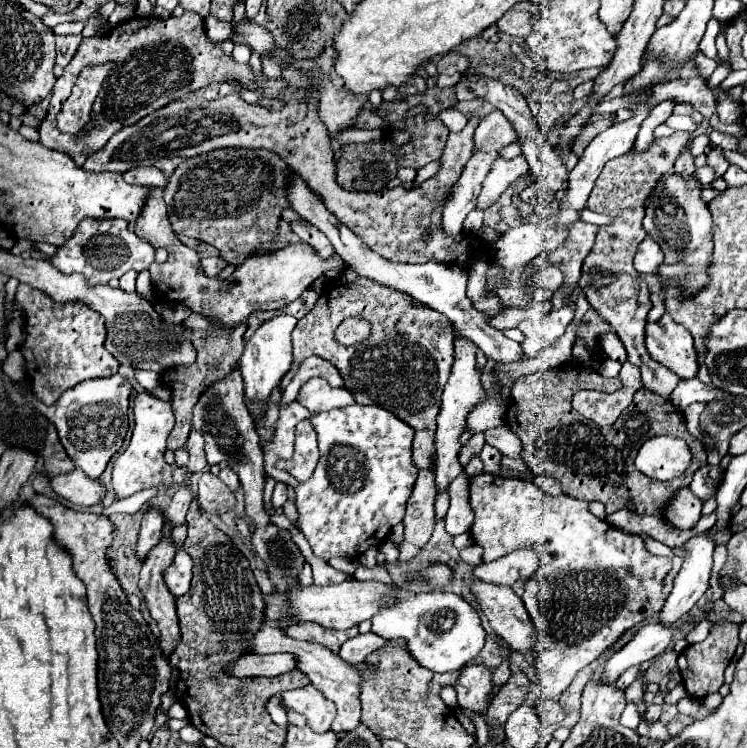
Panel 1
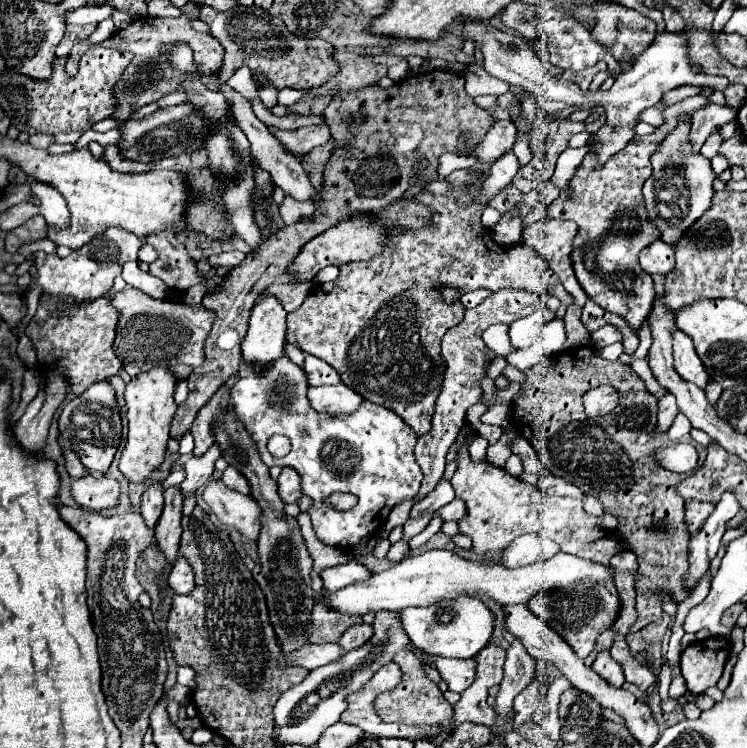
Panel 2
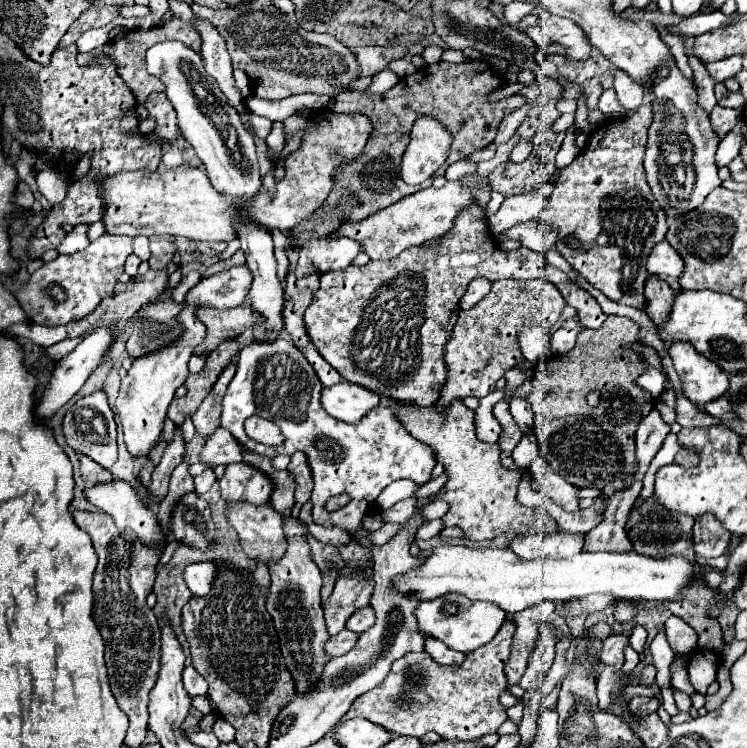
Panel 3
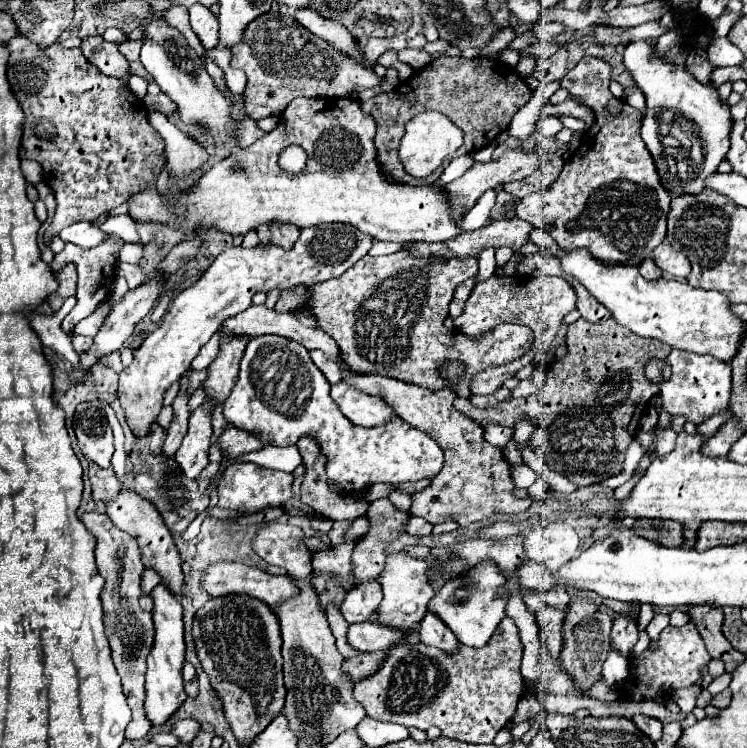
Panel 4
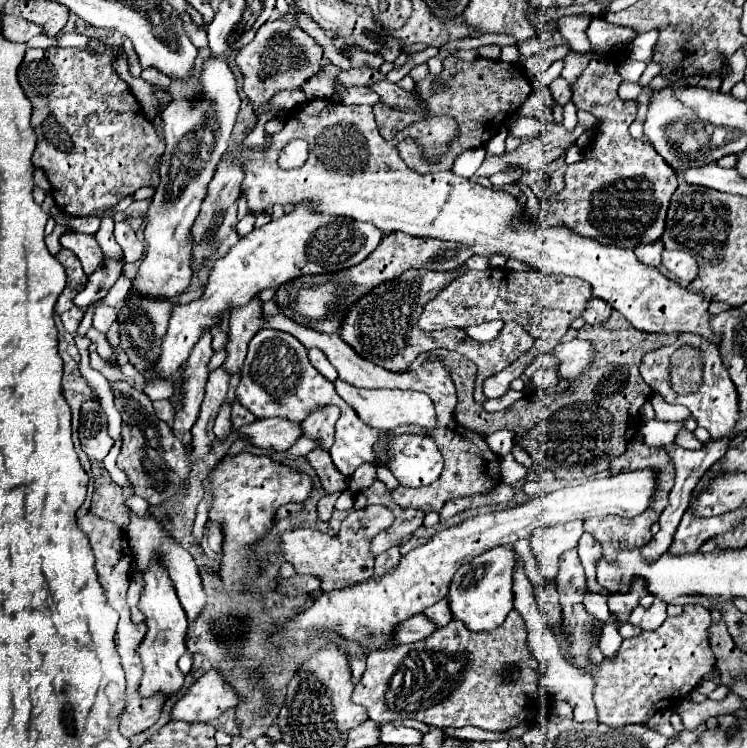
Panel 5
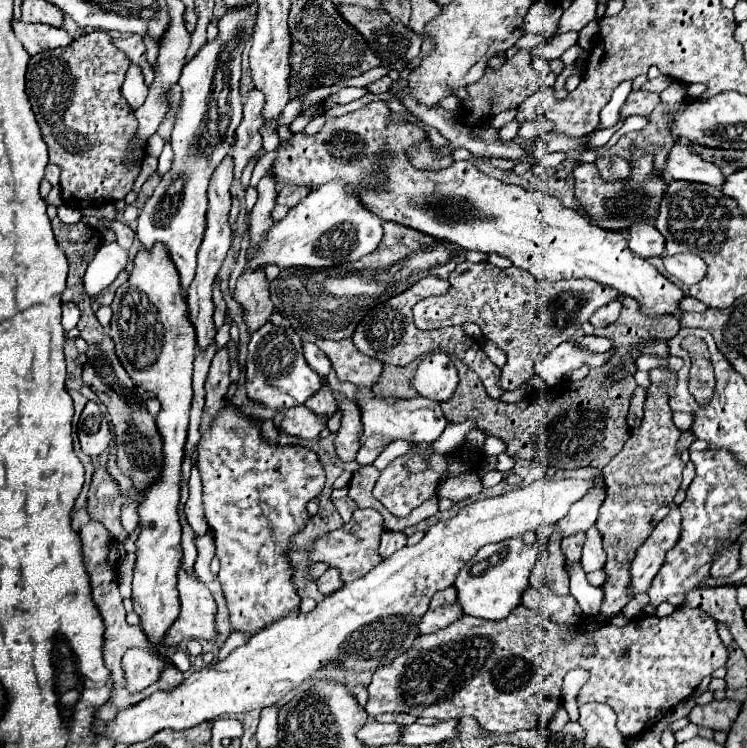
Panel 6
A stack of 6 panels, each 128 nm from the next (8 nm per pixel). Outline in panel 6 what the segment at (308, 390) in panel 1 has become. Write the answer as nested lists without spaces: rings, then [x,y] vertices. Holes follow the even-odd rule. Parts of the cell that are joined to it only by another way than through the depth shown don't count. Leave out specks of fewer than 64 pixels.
[[[358,388],[356,390],[356,402],[362,412],[362,424],[364,424],[364,434],[360,438],[360,452],[356,462],[360,466],[370,466],[378,454],[394,440],[402,438],[408,442],[434,442],[442,434],[442,428],[448,426],[448,420],[442,414],[442,408],[438,402],[424,398],[424,396],[414,396],[414,398],[386,398],[386,396],[374,396],[370,388]]]

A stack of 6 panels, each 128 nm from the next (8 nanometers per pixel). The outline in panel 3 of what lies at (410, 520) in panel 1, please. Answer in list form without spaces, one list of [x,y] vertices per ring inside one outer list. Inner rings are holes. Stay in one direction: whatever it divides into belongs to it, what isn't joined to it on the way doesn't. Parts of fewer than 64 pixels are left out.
[[[498,280],[492,284],[490,294],[472,310],[462,310],[460,318],[444,346],[444,362],[448,368],[448,380],[440,390],[436,408],[448,410],[452,400],[466,396],[482,398],[496,388],[496,380],[506,370],[522,362],[522,352],[516,344],[516,334],[528,324],[552,326],[558,318],[566,300],[558,288],[546,280]]]

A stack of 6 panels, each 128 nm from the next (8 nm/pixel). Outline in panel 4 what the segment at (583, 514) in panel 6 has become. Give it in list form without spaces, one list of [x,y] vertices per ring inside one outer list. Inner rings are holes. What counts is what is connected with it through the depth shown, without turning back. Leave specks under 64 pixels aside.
[[[566,522],[534,526],[524,540],[524,554],[530,560],[556,570],[574,558],[578,542],[576,530]],[[552,588],[544,598],[542,598],[548,606],[560,610],[564,616],[566,616],[566,610],[568,610],[568,602],[570,602],[570,596],[566,594],[564,588]]]

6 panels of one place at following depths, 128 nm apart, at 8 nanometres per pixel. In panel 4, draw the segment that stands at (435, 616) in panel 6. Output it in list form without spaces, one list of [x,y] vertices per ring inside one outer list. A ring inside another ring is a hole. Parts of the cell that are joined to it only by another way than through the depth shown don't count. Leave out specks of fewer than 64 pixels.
[[[374,622],[352,624],[346,632],[348,644],[356,650],[362,650],[362,652],[376,652],[376,650],[384,650],[392,644],[402,644],[406,640],[406,636],[408,634],[398,628],[380,626]]]

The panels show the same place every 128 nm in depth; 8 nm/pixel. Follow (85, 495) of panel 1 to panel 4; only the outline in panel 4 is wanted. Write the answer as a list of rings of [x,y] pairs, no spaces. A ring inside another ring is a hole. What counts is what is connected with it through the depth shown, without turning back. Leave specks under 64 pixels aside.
[[[120,490],[118,496],[114,496],[112,500],[104,502],[106,506],[106,514],[110,516],[110,520],[124,532],[134,534],[134,538],[140,544],[140,552],[142,552],[142,562],[146,568],[154,568],[162,578],[164,584],[174,592],[180,594],[182,588],[182,570],[180,570],[180,554],[176,550],[174,544],[174,536],[172,532],[168,532],[160,512],[156,512],[156,508],[144,500],[142,496],[138,496],[134,490]]]

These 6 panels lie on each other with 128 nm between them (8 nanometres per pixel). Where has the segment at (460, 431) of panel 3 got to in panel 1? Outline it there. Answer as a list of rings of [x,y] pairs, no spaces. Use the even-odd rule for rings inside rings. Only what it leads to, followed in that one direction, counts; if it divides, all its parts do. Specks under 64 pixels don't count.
[[[480,474],[470,480],[470,504],[476,514],[470,536],[484,548],[482,558],[486,562],[502,558],[524,546],[534,548],[540,556],[540,572],[528,578],[528,590],[522,592],[522,602],[538,630],[536,674],[544,688],[544,696],[558,700],[584,666],[602,656],[626,630],[646,618],[652,618],[664,606],[666,596],[662,588],[668,572],[672,570],[672,560],[652,556],[644,548],[640,536],[618,530],[606,520],[596,518],[584,500],[574,500],[566,494],[550,498],[532,480]]]

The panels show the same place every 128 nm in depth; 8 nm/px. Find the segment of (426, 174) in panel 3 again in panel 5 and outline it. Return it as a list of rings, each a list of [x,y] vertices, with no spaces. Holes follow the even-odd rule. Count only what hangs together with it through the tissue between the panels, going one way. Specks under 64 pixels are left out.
[[[318,98],[296,106],[286,118],[282,132],[270,136],[272,142],[264,150],[238,148],[232,154],[242,162],[244,180],[240,188],[252,214],[268,212],[274,204],[308,202],[318,214],[370,222],[384,234],[404,232],[408,236],[460,242],[470,246],[474,254],[504,254],[542,272],[574,276],[588,282],[596,298],[608,302],[640,332],[676,336],[692,332],[718,344],[710,328],[710,300],[692,294],[656,268],[640,264],[632,250],[598,244],[568,228],[544,228],[538,222],[528,222],[512,194],[484,188],[452,172],[418,174],[402,162],[396,148],[404,138],[410,138],[420,146],[422,158],[434,164],[448,152],[456,136],[458,124],[452,116],[426,116],[386,142],[378,134],[372,106],[346,106]],[[294,138],[308,142],[310,158],[298,170],[282,170],[276,164],[278,154]],[[514,218],[520,218],[522,232],[508,228]]]

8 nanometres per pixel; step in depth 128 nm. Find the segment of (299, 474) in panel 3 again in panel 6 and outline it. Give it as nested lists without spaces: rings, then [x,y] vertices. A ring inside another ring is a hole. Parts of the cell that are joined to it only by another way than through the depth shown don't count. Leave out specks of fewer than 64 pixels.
[[[324,386],[316,396],[312,396],[308,402],[306,402],[306,408],[310,408],[312,412],[316,412],[316,414],[320,414],[320,416],[324,416],[324,418],[332,418],[334,416],[334,412],[338,410],[338,406],[336,406],[336,400],[334,400],[334,396],[332,396],[332,392],[328,390],[328,386]]]

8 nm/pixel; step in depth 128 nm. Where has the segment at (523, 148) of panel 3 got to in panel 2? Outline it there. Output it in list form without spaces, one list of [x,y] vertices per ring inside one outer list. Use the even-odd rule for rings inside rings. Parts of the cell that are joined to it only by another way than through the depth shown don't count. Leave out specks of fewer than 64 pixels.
[[[512,150],[498,159],[492,166],[490,175],[486,176],[486,182],[482,184],[478,204],[488,206],[490,200],[500,192],[500,188],[504,188],[514,178],[519,168],[520,164]]]

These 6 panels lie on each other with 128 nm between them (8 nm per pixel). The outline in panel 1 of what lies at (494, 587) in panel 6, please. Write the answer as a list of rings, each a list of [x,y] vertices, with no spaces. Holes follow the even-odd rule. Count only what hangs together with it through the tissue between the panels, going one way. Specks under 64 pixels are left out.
[[[404,592],[396,604],[380,608],[380,612],[372,616],[372,632],[382,638],[404,638],[412,658],[432,672],[464,668],[474,656],[478,656],[486,636],[478,612],[464,598],[446,592]]]

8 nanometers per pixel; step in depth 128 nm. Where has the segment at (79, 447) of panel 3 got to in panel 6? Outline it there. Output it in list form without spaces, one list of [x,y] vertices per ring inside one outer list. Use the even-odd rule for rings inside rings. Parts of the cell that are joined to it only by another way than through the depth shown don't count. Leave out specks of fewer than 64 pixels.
[[[88,402],[80,422],[78,422],[78,438],[82,452],[88,456],[100,456],[110,444],[110,426],[96,402]]]

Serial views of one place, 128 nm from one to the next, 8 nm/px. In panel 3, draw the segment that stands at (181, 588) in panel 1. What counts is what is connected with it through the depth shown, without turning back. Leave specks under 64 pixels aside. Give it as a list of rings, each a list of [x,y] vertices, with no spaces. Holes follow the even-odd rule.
[[[192,562],[184,570],[184,582],[192,596],[206,596],[210,592],[210,584],[216,578],[216,564],[214,562]]]

